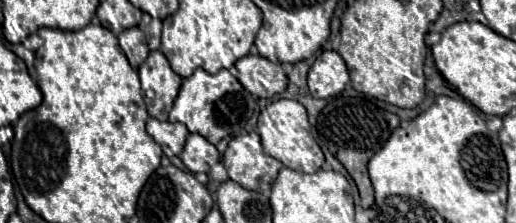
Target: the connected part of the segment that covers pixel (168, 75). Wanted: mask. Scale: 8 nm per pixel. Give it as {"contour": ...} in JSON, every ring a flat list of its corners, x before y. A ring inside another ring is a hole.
{"contour":[[159,50,151,52,145,64,141,64,139,76,149,116,157,120,167,120,167,114,181,88,181,76,171,70,167,58],[149,90,155,94,155,98,147,98]]}

